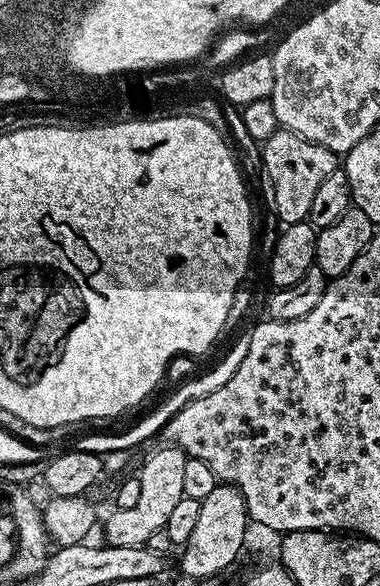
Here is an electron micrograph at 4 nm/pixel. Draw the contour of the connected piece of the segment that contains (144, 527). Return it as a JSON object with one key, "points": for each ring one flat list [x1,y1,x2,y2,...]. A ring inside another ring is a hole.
{"points":[[160,446,145,460,145,465,141,468,139,479,139,502,135,502,135,506,127,506,126,508,117,508,109,517,104,517,103,528,105,524,104,543,111,546,139,546,147,542,147,538,151,538,151,534,155,534,155,530,165,527,167,518,175,511,175,506,179,502,179,498,183,498,183,473,187,467,187,457,182,448,172,446]]}

